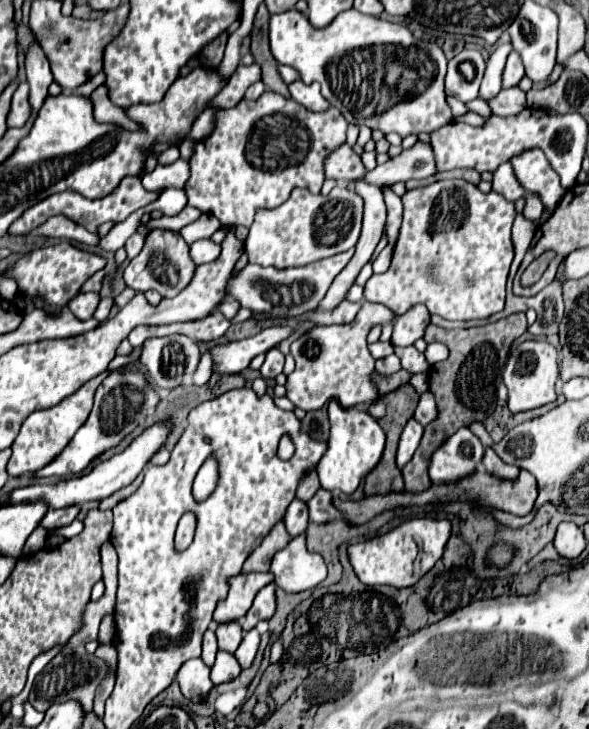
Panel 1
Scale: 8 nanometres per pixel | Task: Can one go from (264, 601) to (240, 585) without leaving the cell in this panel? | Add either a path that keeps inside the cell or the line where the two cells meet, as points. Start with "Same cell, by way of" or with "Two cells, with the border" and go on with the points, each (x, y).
Two cells, with the border (239, 620), (243, 619), (245, 614), (251, 609), (251, 604), (253, 604), (259, 590), (262, 590), (263, 586), (267, 584), (274, 583)

